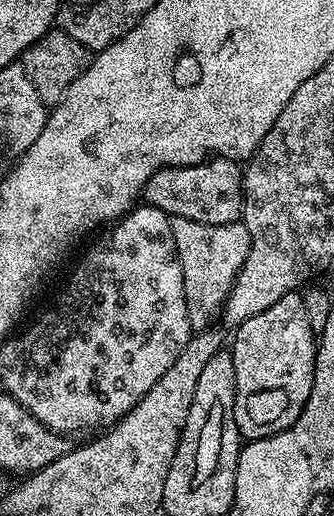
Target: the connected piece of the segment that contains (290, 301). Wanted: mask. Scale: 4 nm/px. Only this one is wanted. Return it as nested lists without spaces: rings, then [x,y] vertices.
[[[298,292],[287,293],[273,307],[245,319],[234,330],[235,342],[229,345],[235,368],[235,422],[240,438],[256,441],[280,433],[301,415],[313,387],[317,335],[310,329],[306,303]]]

